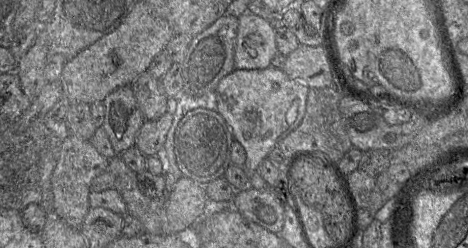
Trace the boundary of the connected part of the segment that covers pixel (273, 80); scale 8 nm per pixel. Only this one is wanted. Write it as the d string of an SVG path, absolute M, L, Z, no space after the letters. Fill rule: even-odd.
M234 69L215 89L217 111L231 128L233 137L245 149L246 173L257 171L269 152L294 131L301 123L306 110L309 87L296 81L280 69Z

